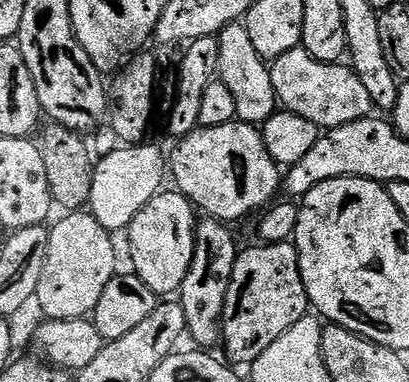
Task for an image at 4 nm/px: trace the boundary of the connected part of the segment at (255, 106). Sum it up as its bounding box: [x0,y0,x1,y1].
[217,23,279,126]

